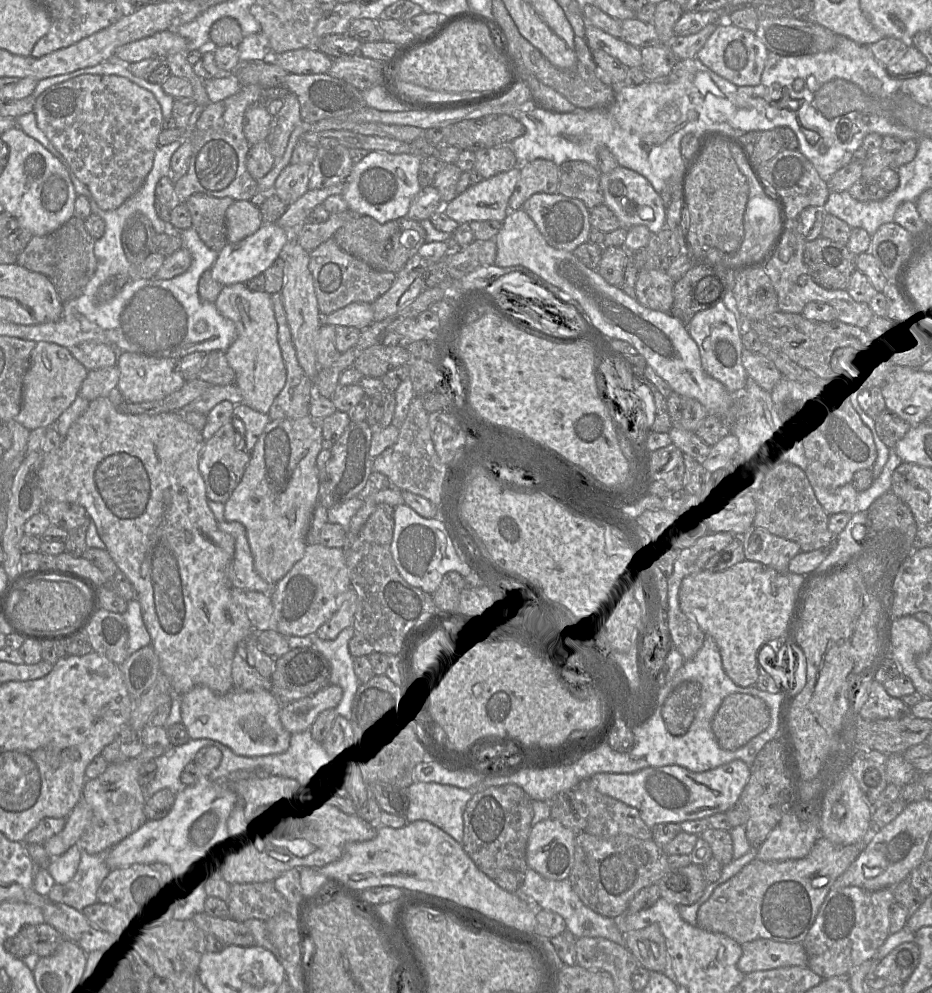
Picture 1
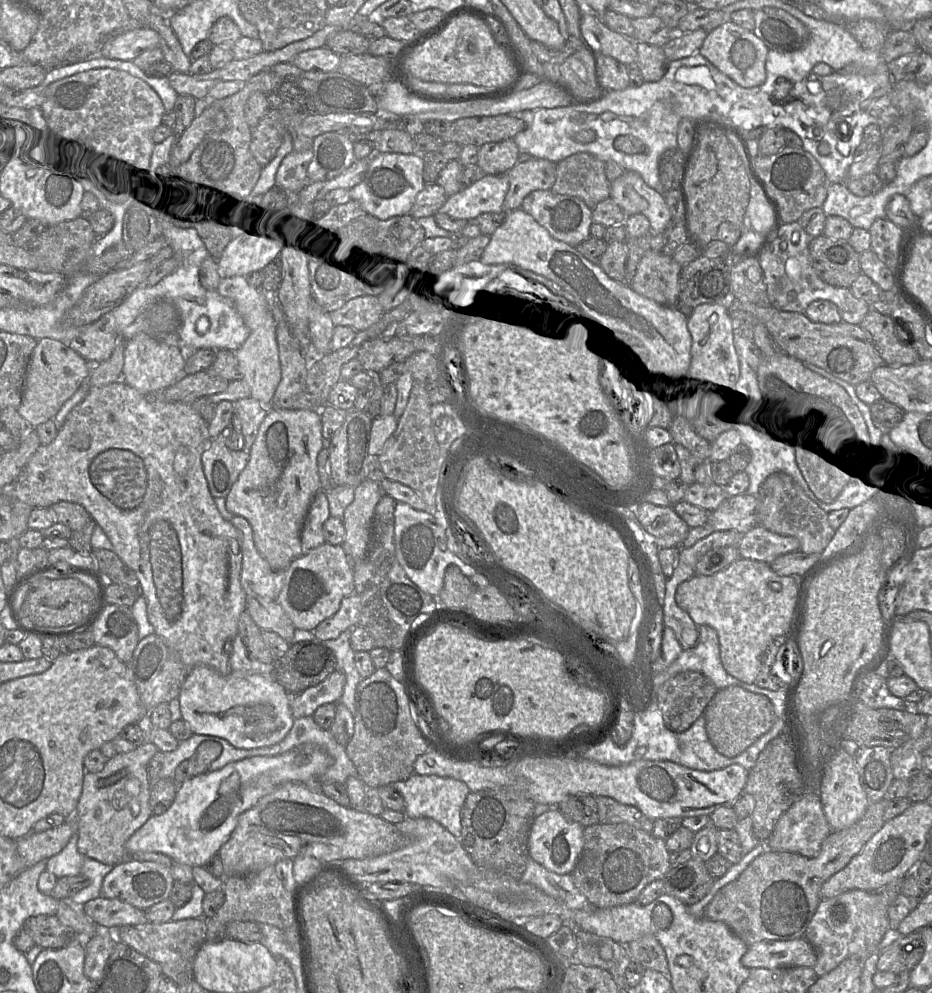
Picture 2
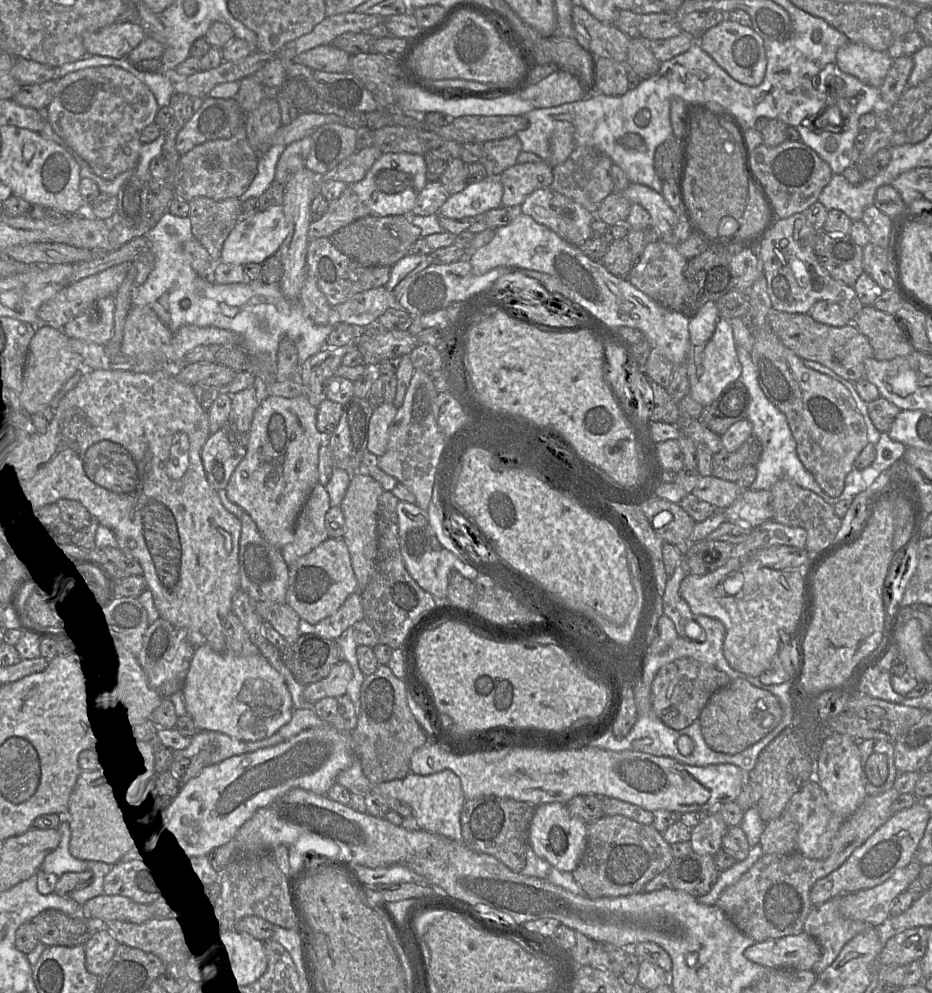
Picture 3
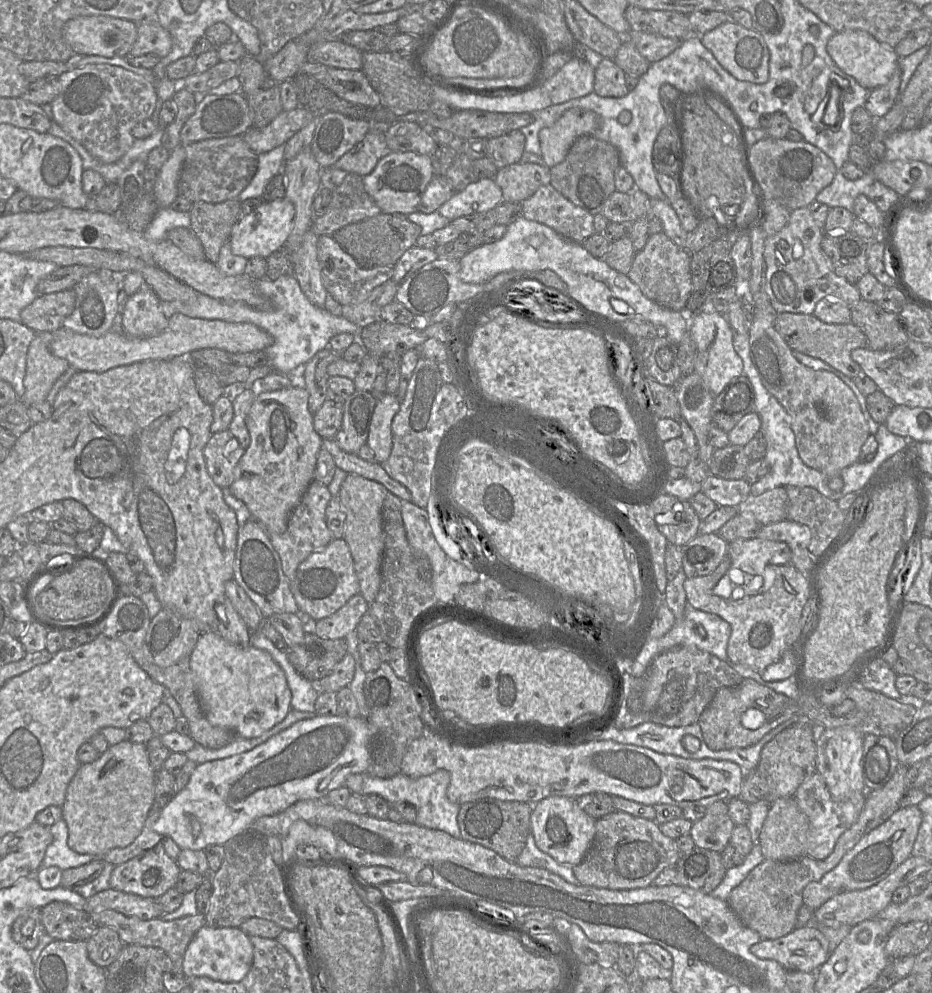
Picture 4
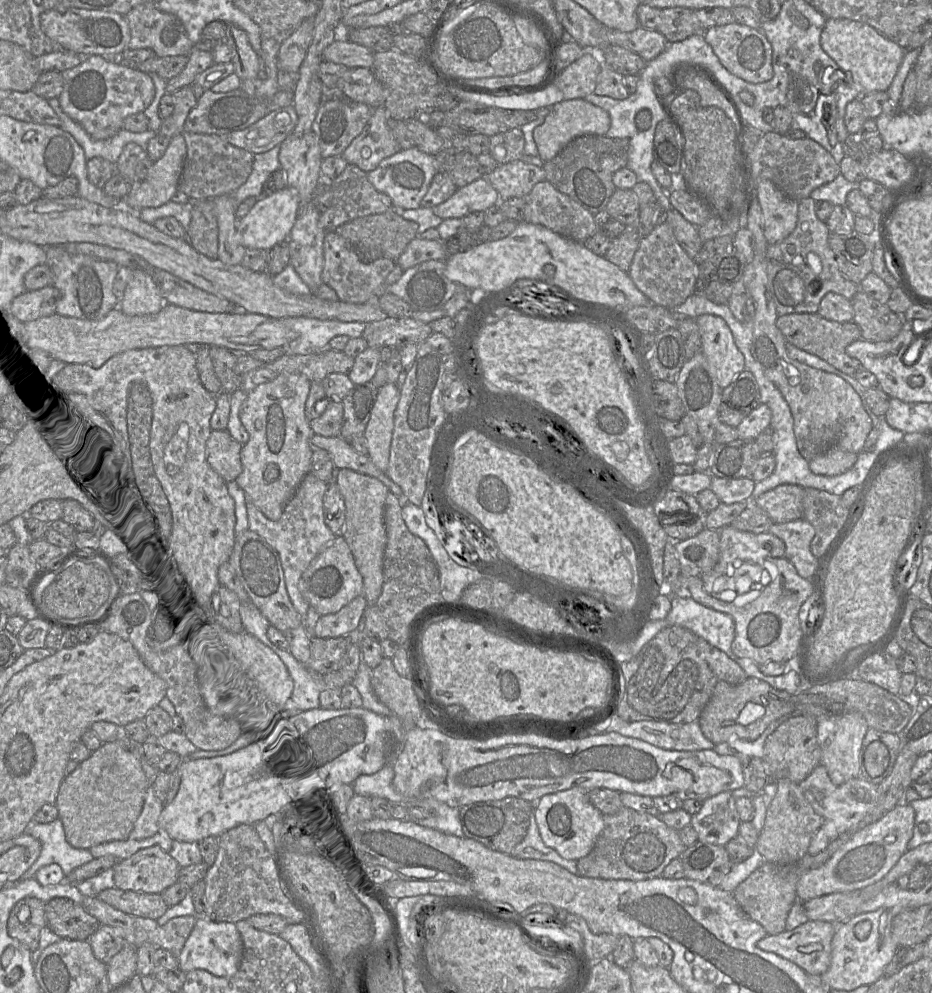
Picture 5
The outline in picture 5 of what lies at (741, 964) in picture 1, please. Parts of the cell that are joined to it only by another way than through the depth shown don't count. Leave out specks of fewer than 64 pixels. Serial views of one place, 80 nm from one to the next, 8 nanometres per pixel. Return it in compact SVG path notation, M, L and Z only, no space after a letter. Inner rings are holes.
M808 920L793 930L768 935L757 945L763 951L793 962L808 975L821 976L830 966L834 934L834 924Z

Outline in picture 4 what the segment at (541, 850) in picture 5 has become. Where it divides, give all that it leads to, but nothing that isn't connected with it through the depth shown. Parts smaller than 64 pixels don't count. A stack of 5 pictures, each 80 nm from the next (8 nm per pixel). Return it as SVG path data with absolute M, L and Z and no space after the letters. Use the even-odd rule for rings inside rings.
M532 831L527 837L526 844L516 863L522 867L536 867L546 869L573 885L579 885L579 881L573 873L573 867L566 867L558 863L547 853L541 851L536 843Z

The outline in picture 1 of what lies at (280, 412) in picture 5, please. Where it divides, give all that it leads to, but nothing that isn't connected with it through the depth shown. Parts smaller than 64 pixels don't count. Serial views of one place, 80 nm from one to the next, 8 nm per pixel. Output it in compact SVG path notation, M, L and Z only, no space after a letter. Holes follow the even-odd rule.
M310 415L298 419L271 420L251 451L251 459L240 483L224 504L225 520L243 524L255 570L270 585L276 585L305 554L312 515L319 504L320 481L316 460L323 449L322 421Z

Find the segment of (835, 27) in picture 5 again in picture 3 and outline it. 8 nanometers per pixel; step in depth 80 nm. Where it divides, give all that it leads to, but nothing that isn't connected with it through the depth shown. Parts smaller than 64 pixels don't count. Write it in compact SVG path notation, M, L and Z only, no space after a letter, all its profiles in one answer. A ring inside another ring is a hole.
M850 41L838 49L836 61L842 72L858 78L866 85L880 87L893 59L887 52Z

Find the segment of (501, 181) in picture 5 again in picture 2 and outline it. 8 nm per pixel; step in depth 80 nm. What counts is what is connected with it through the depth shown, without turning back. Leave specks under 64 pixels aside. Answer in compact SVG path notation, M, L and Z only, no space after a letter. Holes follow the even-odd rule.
M533 158L516 163L508 172L509 189L504 199L504 211L521 208L524 198L536 190L551 190L556 180L556 163Z

